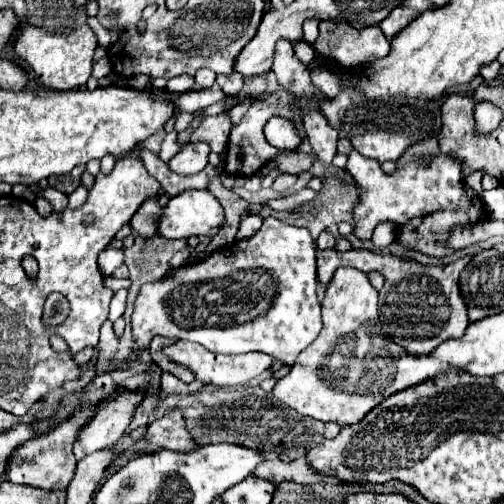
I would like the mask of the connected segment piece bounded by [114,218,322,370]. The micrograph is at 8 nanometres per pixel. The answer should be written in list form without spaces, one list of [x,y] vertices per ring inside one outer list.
[[[266,218],[260,232],[248,240],[238,240],[226,248],[220,248],[216,252],[212,252],[208,258],[200,260],[200,262],[194,262],[194,264],[188,264],[188,266],[180,266],[176,268],[172,274],[156,280],[156,282],[150,282],[150,284],[144,284],[138,292],[138,298],[134,302],[134,312],[132,312],[132,340],[134,340],[134,346],[132,346],[132,354],[116,364],[114,368],[116,370],[128,370],[130,368],[130,362],[136,360],[136,354],[138,350],[144,350],[150,346],[152,338],[154,336],[166,336],[166,338],[176,338],[176,340],[194,340],[194,342],[200,342],[202,346],[206,346],[210,352],[216,352],[216,354],[244,354],[244,352],[264,352],[268,354],[274,362],[282,362],[284,366],[294,366],[298,354],[310,346],[316,336],[320,334],[320,328],[322,328],[322,318],[320,318],[320,302],[318,302],[318,296],[316,296],[316,248],[314,248],[314,240],[310,236],[310,232],[306,228],[296,228],[296,226],[288,226],[284,222],[280,222],[278,218]]]

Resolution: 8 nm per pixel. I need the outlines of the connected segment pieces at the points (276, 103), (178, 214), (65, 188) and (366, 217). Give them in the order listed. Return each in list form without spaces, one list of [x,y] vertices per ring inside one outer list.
[[[276,92],[272,94],[268,100],[256,100],[248,112],[244,114],[242,122],[236,124],[230,132],[230,142],[228,142],[228,152],[226,152],[226,162],[224,162],[224,170],[232,176],[250,176],[254,172],[258,172],[270,158],[278,156],[278,154],[290,154],[290,152],[282,152],[282,150],[276,150],[274,146],[270,146],[264,138],[264,124],[272,118],[272,116],[284,116],[288,120],[296,120],[300,122],[302,120],[302,114],[300,110],[296,108],[294,104],[294,96],[288,96],[286,92]]]
[[[184,190],[162,208],[156,234],[168,240],[204,236],[222,220],[224,210],[210,190]]]
[[[80,164],[80,166],[76,166],[70,174],[64,174],[64,176],[50,176],[48,182],[50,182],[50,186],[56,188],[56,190],[66,192],[66,194],[72,194],[72,192],[80,186],[80,176],[82,176],[84,170],[86,170],[86,168]]]
[[[352,150],[346,170],[360,188],[358,204],[352,208],[352,232],[360,240],[370,240],[380,222],[392,222],[396,226],[394,242],[402,244],[406,250],[416,250],[432,258],[444,258],[454,254],[454,250],[448,248],[452,228],[474,228],[476,224],[488,220],[484,202],[466,186],[462,164],[452,154],[432,154],[420,162],[410,162],[396,168],[392,174],[386,174],[380,162],[364,158],[360,152]]]

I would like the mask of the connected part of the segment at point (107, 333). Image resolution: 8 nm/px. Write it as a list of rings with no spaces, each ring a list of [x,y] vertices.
[[[104,322],[100,330],[100,346],[98,346],[98,368],[96,374],[102,374],[110,368],[110,362],[114,360],[114,354],[118,350],[118,338],[114,336],[112,322]]]

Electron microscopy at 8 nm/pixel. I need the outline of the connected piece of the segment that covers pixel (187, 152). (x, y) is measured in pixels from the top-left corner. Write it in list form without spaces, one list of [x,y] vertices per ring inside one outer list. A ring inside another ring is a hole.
[[[190,142],[168,162],[168,166],[172,172],[182,176],[198,174],[200,170],[206,168],[208,154],[210,154],[210,146],[206,142],[196,142],[196,144]]]

